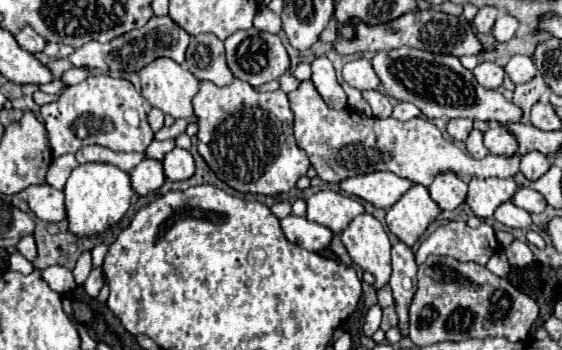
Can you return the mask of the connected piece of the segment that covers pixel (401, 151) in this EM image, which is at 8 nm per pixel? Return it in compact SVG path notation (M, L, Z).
M301 81L299 89L287 93L287 97L289 97L291 111L293 111L293 135L295 135L295 141L297 141L299 149L303 149L307 153L311 165L315 167L317 175L325 183L341 183L347 177L365 175L365 173L373 173L373 171L391 171L391 173L395 173L399 177L411 179L413 183L429 187L437 173L455 173L459 179L469 183L473 177L513 177L519 171L519 155L513 155L513 157L487 155L485 159L477 161L477 159L469 157L467 153L463 153L453 143L445 141L441 131L429 119L421 119L421 117L415 117L411 121L397 121L393 117L387 117L387 119L371 117L371 119L367 119L367 117L357 115L351 109L341 109L341 111L331 109L321 99L321 95L315 89L313 81Z

